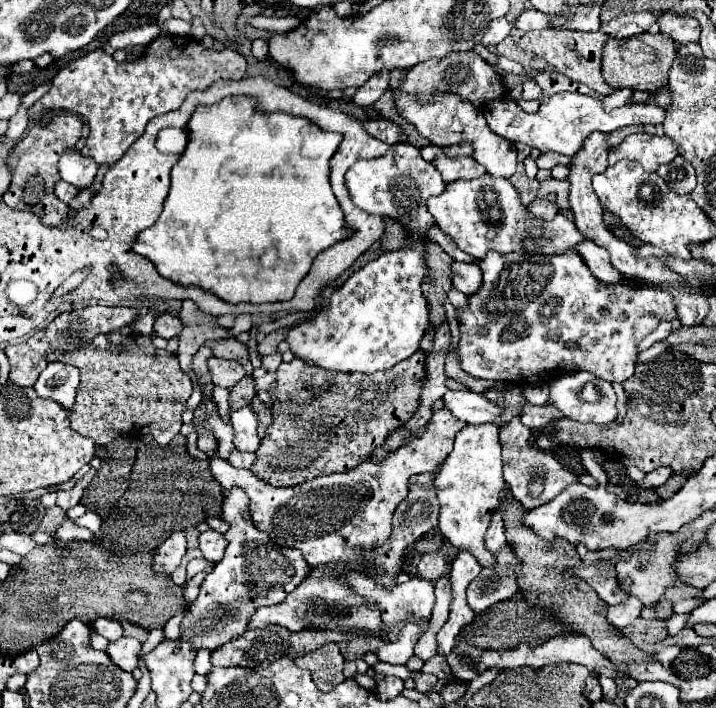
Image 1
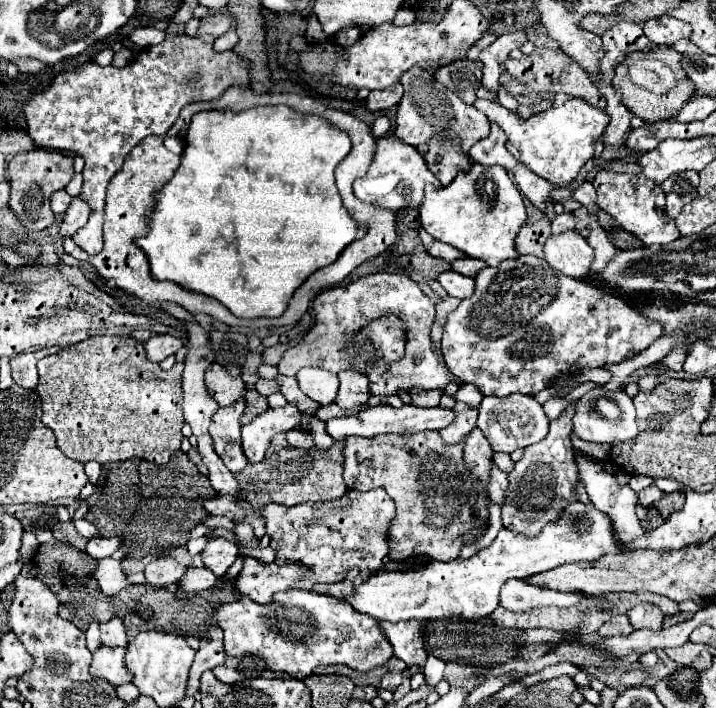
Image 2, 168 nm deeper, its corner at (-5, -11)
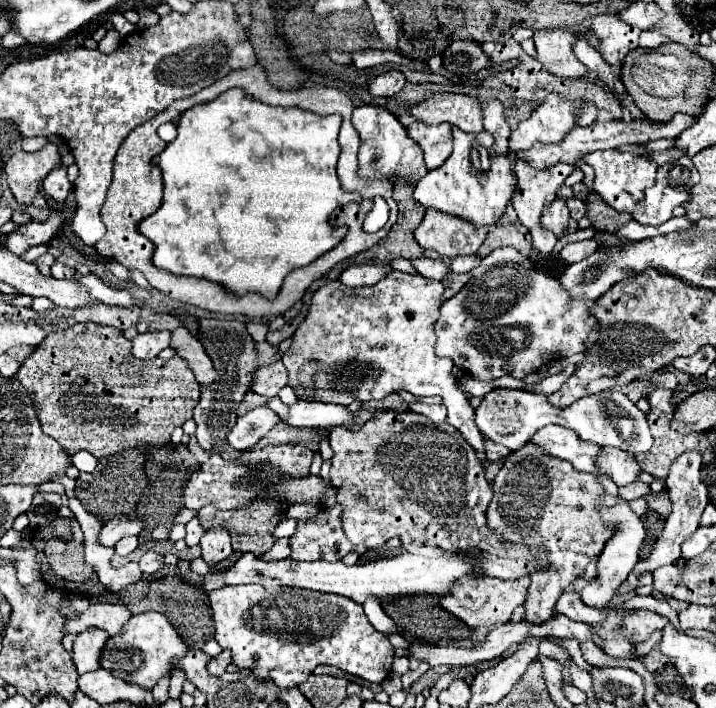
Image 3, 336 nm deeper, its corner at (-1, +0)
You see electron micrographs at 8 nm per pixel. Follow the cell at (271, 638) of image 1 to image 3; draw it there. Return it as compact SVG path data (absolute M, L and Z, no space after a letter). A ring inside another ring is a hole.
M223 650L219 656L211 658L211 662L207 664L207 670L209 670L211 674L223 674L229 664L231 664L231 652Z

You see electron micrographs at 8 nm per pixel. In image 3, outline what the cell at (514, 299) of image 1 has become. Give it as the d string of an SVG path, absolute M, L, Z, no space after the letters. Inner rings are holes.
M495 248L477 268L471 270L471 280L461 288L461 292L441 304L441 316L435 324L437 354L451 358L457 368L463 368L463 372L469 372L481 382L501 376L523 378L537 372L543 362L587 350L587 338L599 326L591 314L595 304L595 300L575 300L573 296L567 296L559 278L537 270L535 262L517 248Z

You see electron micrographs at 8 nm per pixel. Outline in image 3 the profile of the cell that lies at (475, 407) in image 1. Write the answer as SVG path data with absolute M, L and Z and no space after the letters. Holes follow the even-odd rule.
M305 400L289 406L289 418L285 422L299 428L351 428L355 424L355 414L341 404Z

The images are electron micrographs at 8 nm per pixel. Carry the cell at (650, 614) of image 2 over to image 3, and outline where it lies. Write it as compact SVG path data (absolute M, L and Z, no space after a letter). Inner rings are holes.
M633 610L623 618L623 634L629 640L635 642L643 642L649 638L649 634L653 630L659 630L663 626L667 626L669 620L657 612L649 612L649 610Z

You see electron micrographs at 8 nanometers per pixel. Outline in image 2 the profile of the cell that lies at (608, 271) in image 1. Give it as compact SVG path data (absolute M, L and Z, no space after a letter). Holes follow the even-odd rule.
M577 231L549 235L545 241L545 261L559 273L583 279L589 275L593 249Z

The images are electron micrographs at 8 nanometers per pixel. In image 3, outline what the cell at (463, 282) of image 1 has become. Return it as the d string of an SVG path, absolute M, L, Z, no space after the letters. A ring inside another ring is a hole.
M415 258L411 260L411 264L417 268L419 274L423 274L425 278L433 278L433 280L443 280L447 278L447 274L451 272L443 260L433 260L433 258Z

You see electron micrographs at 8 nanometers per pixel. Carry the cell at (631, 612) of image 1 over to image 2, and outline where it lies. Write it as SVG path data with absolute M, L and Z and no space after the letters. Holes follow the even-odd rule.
M615 615L611 621L607 621L605 625L601 625L601 627L597 629L597 633L599 633L601 637L627 635L627 633L631 633L631 631L633 631L633 627L631 627L627 615Z

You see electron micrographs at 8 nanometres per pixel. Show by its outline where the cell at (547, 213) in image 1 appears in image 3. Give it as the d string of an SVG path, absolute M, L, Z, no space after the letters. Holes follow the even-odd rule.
M569 198L567 200L567 208L569 208L573 220L579 220L579 218L585 216L585 204L581 200L577 200L577 198Z

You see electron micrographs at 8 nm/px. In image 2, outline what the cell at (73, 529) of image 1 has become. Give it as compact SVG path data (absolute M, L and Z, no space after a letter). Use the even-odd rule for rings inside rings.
M97 537L97 539L89 539L87 543L87 555L91 555L93 559L103 559L103 557L111 557L119 547L121 547L121 537Z

